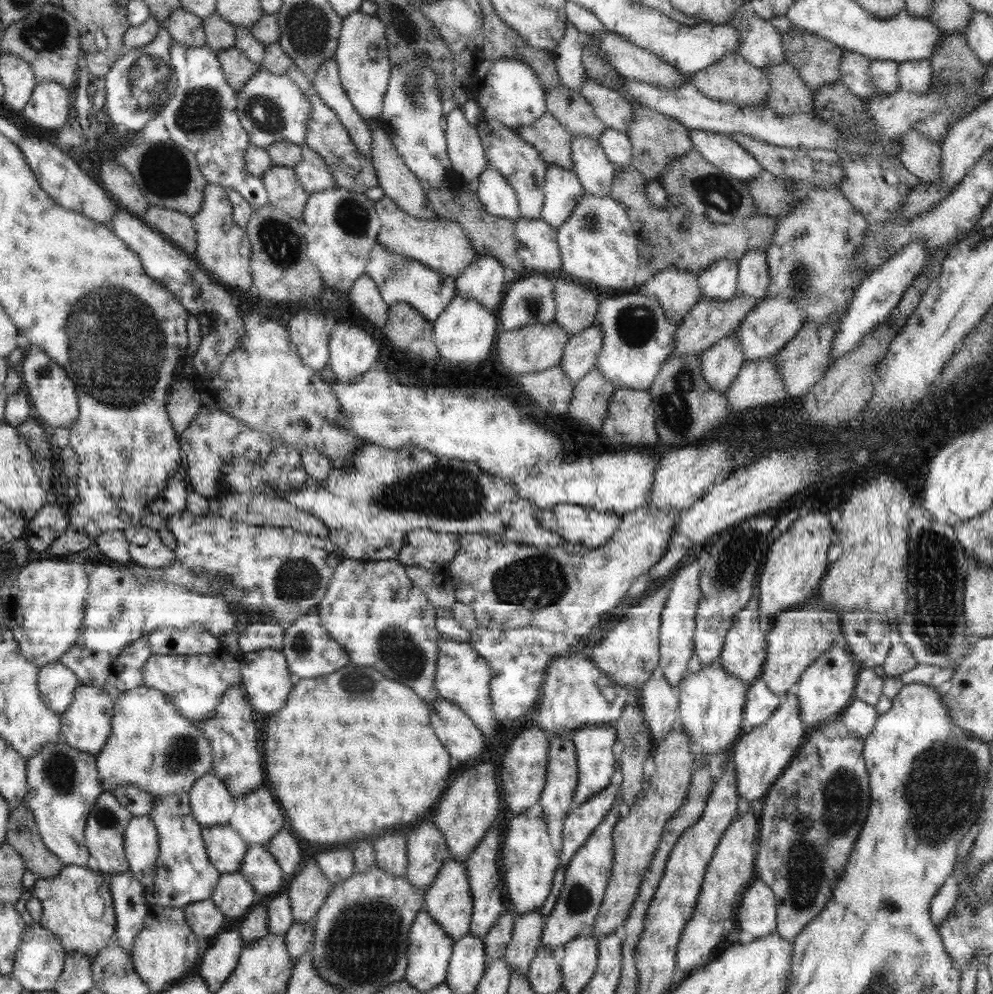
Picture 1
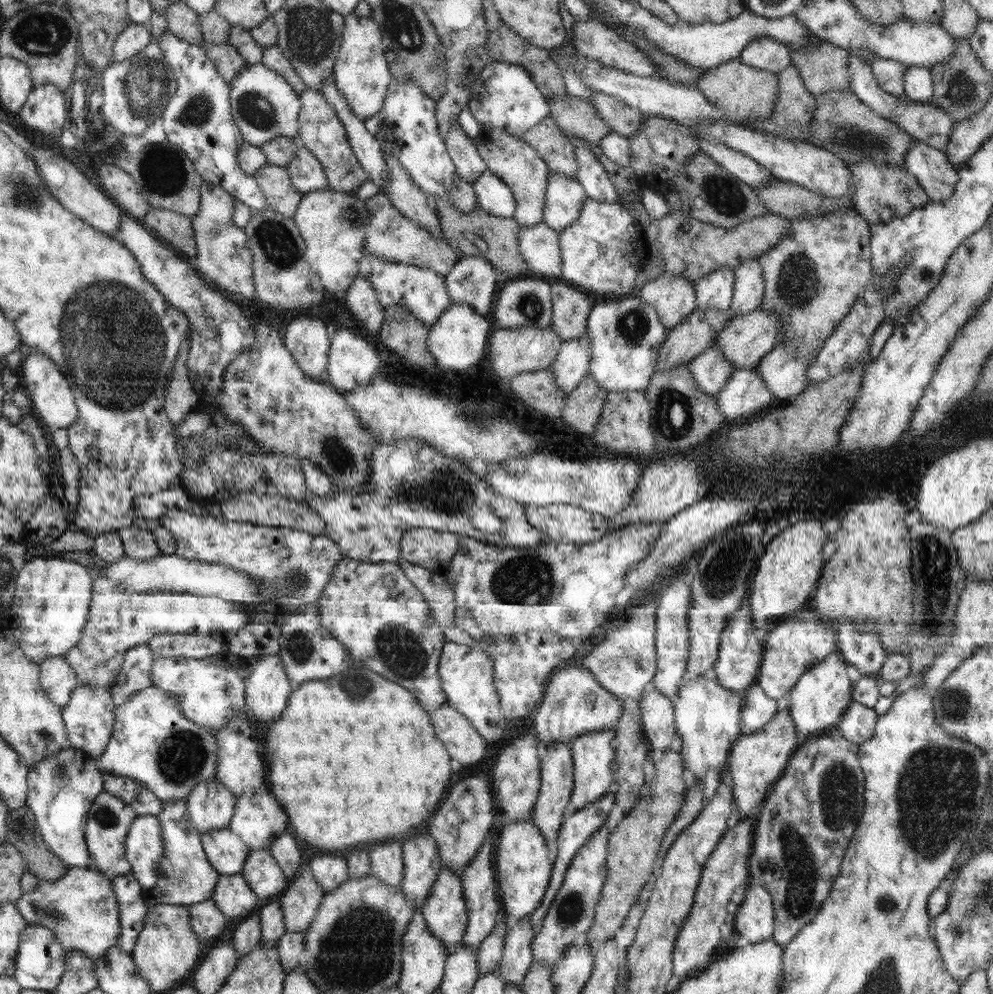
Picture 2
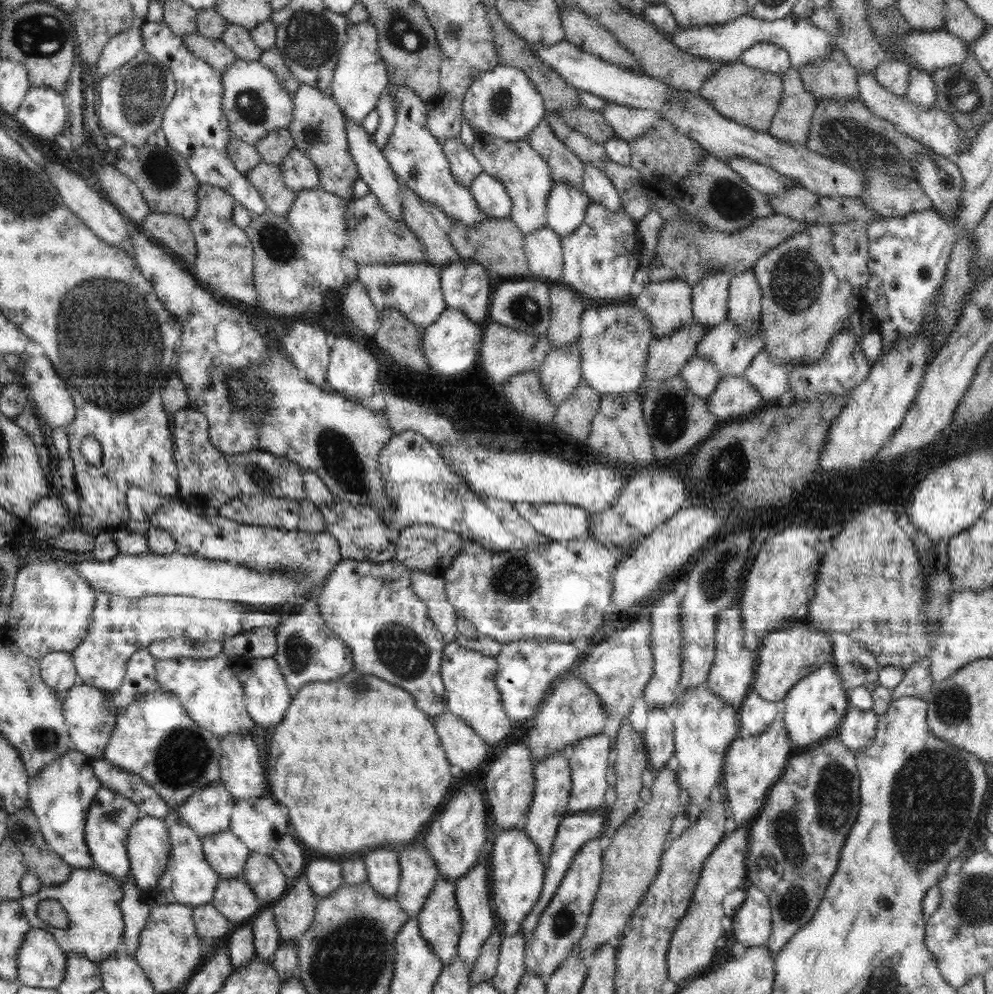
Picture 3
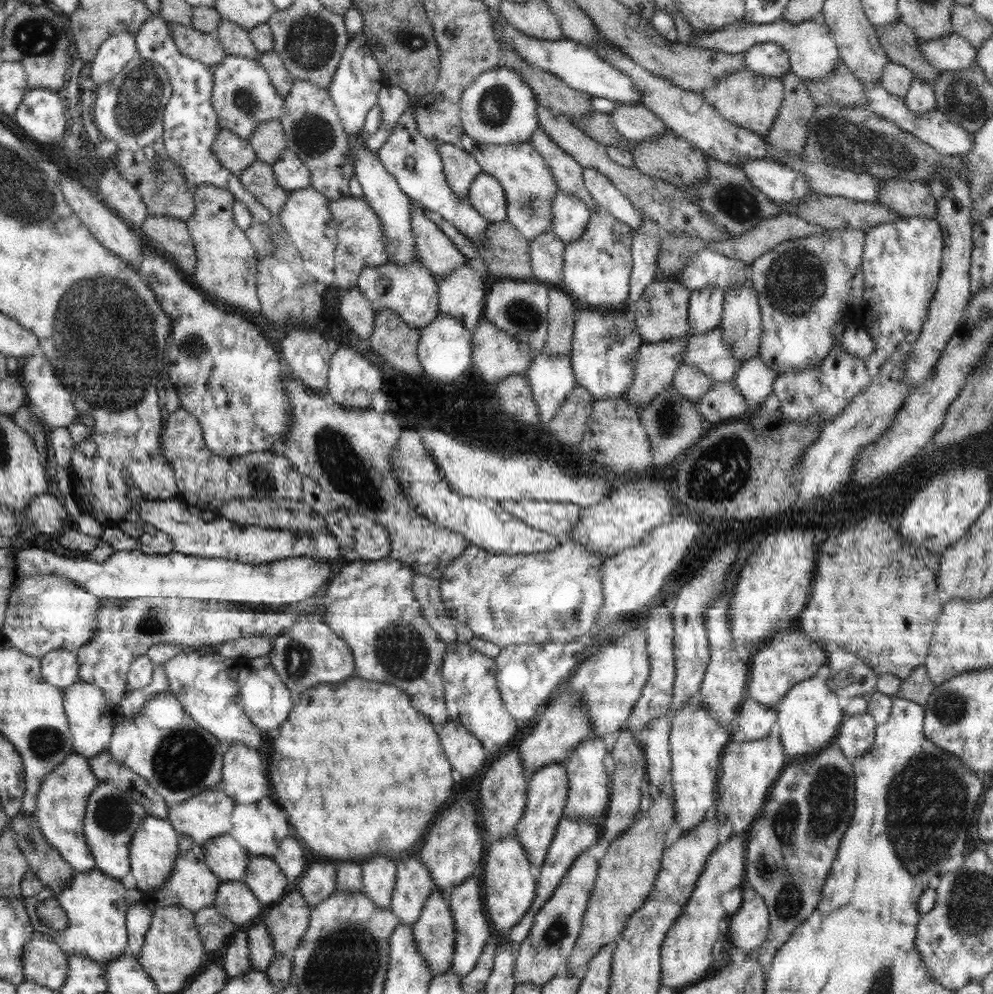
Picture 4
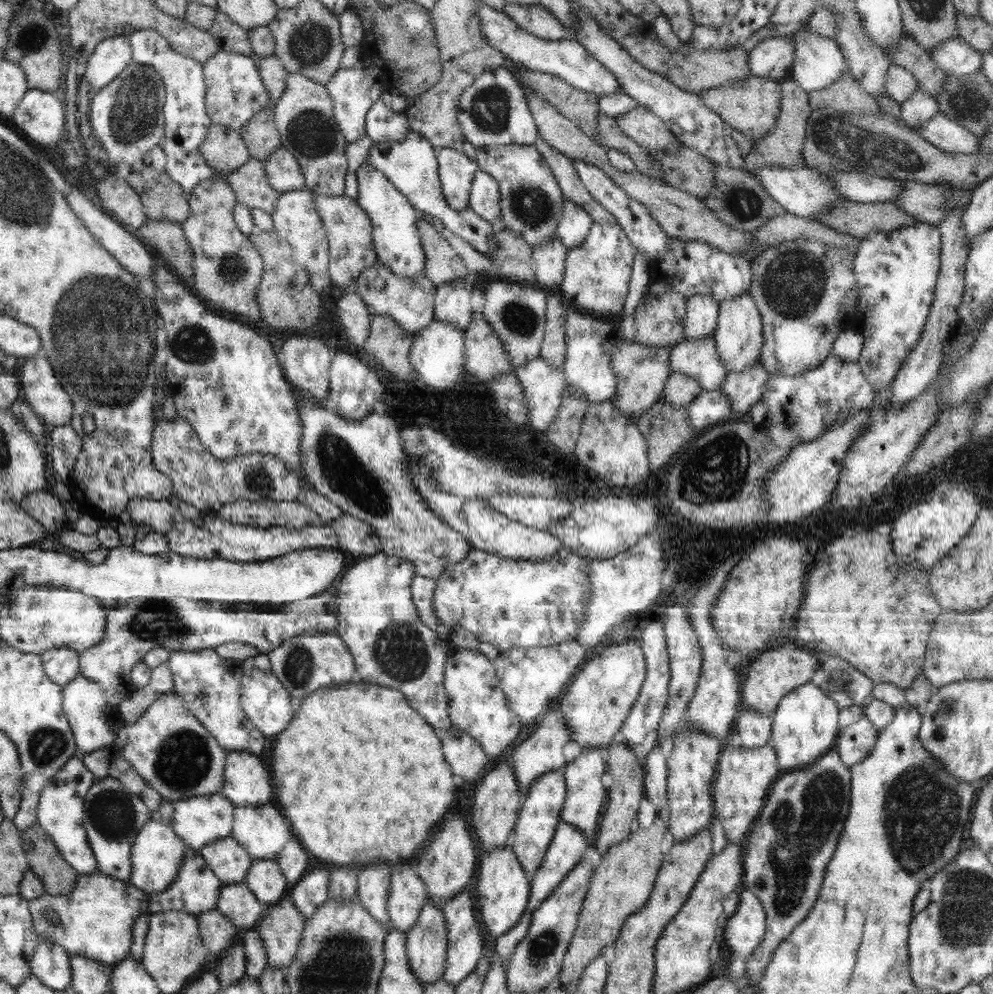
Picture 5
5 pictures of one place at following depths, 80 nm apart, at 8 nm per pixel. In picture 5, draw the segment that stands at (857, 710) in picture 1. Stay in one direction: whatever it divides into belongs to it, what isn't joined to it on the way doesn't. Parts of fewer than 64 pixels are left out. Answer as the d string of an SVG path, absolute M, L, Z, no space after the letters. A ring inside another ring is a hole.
M865 715L845 728L834 744L842 762L848 767L862 762L876 744L877 731Z

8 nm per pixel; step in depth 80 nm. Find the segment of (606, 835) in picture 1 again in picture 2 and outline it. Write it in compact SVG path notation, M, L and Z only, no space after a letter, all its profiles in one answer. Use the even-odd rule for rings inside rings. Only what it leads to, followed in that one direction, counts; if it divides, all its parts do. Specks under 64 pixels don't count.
M605 822L601 828L588 839L584 846L578 849L575 857L572 859L571 865L566 871L562 886L558 889L554 900L551 902L550 908L544 917L542 926L537 929L536 936L533 938L531 944L532 958L535 962L547 962L549 966L562 958L569 946L574 944L584 944L587 938L587 932L590 930L595 917L595 906L600 898L600 893L607 875L607 868L605 865L607 859L607 844L609 843L610 826L612 822Z

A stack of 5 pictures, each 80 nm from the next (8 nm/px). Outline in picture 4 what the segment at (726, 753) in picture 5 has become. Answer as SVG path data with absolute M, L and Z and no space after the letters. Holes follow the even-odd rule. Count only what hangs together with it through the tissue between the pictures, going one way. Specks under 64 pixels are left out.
M777 731L760 740L746 740L743 742L730 740L725 746L724 753L721 756L720 775L717 779L715 792L717 797L716 807L713 813L719 815L723 822L732 824L732 834L746 834L751 824L755 821L761 808L765 805L769 789L773 782L785 767L784 749Z

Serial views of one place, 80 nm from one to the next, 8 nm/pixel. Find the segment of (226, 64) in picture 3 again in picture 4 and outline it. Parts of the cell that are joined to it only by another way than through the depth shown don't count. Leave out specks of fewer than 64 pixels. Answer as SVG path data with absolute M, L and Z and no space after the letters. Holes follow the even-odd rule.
M169 23L169 30L180 54L202 62L204 65L213 67L220 64L228 55L214 34L200 32L192 26L176 23Z

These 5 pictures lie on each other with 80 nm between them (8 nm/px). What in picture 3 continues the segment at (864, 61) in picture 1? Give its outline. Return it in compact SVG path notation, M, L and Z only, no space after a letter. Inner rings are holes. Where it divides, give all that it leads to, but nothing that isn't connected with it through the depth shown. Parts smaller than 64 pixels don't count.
M873 72L857 73L856 86L858 86L859 100L876 116L894 124L902 134L929 146L933 152L944 157L954 158L959 154L959 148L961 148L961 142L963 142L962 129L956 125L949 114L935 107L924 110L924 108L919 108L910 102L905 95L891 94L880 86Z

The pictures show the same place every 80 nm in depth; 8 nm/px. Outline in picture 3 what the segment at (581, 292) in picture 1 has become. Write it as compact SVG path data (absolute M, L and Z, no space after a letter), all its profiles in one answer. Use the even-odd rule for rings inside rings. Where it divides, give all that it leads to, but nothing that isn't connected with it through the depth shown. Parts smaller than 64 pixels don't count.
M554 282L549 286L549 301L550 301L550 323L547 332L548 341L552 347L558 349L577 343L580 339L581 331L581 314L588 308L581 301L582 297L575 291L566 287L564 284Z

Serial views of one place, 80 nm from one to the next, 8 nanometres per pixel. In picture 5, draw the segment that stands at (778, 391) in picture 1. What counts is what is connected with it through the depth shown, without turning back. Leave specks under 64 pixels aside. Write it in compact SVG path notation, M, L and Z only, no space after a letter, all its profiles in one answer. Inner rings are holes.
M719 389L702 391L687 406L689 425L693 432L700 434L716 423L729 420L732 414L729 398Z

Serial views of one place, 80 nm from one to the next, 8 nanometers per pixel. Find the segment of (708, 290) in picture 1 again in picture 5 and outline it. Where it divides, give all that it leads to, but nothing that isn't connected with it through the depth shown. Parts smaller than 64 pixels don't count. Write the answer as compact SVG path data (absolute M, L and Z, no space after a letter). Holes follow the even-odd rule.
M696 294L687 299L686 316L684 316L684 336L686 340L704 339L716 330L719 306L714 297Z

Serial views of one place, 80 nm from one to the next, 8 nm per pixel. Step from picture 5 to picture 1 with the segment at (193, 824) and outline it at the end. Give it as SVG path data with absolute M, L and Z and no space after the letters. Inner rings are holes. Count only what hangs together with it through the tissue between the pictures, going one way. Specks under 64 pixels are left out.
M213 772L196 780L187 793L192 817L198 825L230 825L236 799Z

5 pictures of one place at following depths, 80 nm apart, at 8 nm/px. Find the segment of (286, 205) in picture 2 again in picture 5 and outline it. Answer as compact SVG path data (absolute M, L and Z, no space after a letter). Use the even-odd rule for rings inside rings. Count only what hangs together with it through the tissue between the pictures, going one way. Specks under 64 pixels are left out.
M250 157L239 169L226 175L227 183L236 194L237 204L270 214L276 210L280 192L270 186L263 161Z

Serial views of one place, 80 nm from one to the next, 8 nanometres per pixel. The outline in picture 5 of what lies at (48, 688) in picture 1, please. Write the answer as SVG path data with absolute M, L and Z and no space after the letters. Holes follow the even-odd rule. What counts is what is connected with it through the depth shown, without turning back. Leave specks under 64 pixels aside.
M71 648L45 650L41 654L41 661L46 676L60 687L68 685L79 676L79 653Z

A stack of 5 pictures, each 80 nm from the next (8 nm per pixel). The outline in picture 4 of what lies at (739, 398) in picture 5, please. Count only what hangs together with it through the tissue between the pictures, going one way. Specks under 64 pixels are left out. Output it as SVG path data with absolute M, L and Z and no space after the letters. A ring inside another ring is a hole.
M759 354L741 364L731 380L745 398L748 410L755 410L770 396L778 372L768 368Z

